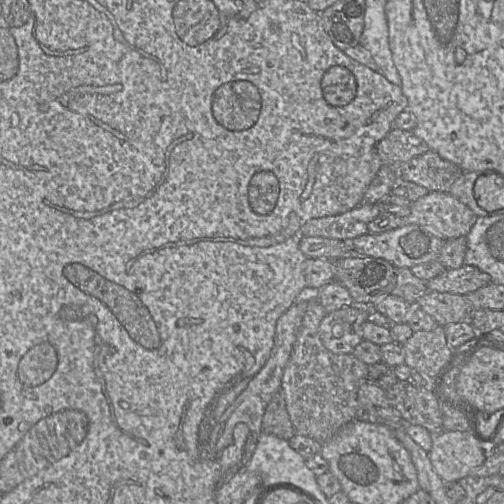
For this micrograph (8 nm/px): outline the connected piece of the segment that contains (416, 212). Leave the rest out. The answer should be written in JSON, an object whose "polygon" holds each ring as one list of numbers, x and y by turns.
{"polygon":[[431,191,412,202,411,213,403,225,417,224,444,240,466,236,478,216,448,192]]}

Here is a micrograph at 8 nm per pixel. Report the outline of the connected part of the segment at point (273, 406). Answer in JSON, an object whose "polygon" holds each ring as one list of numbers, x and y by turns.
{"polygon":[[280,389,268,402,262,419,262,432,289,440,296,431,286,409,285,395]]}

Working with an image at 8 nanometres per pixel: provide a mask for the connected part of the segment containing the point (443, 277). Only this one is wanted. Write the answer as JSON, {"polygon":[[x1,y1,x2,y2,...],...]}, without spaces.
{"polygon":[[473,265,445,269,426,282,428,291,467,295,492,283,491,276]]}

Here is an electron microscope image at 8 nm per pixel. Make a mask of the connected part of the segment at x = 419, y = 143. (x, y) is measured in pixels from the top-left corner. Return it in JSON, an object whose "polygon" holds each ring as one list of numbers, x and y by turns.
{"polygon":[[394,129,380,140,375,150,383,165,398,167,416,156,425,154,429,146,412,131]]}

